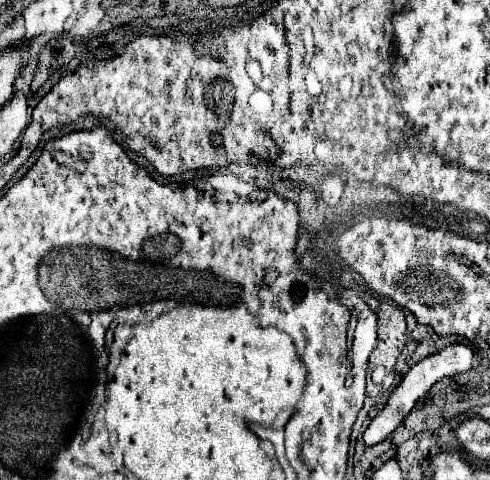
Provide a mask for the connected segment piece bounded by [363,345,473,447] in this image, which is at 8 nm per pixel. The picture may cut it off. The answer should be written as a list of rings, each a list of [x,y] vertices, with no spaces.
[[[447,345],[445,349],[441,349],[439,353],[433,353],[429,357],[425,357],[423,361],[419,361],[417,365],[413,365],[407,375],[403,377],[403,381],[395,387],[395,391],[391,393],[385,409],[371,421],[371,425],[367,427],[367,431],[363,433],[363,441],[367,447],[373,447],[377,443],[381,443],[385,437],[389,437],[397,427],[399,423],[409,415],[409,411],[413,409],[413,405],[417,403],[419,397],[423,397],[439,379],[443,377],[453,377],[453,375],[459,375],[459,373],[465,373],[473,367],[473,351],[465,345]]]

